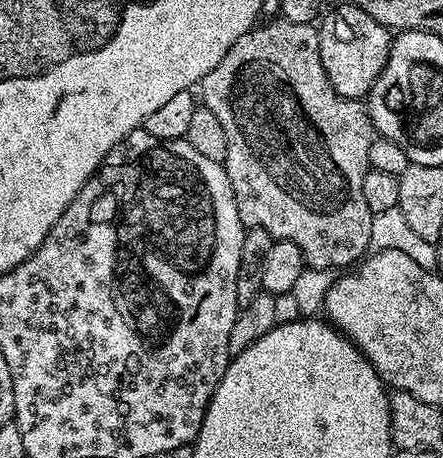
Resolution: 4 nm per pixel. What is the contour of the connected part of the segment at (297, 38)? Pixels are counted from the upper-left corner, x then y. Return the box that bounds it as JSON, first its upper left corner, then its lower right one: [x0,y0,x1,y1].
[199,18,375,270]

